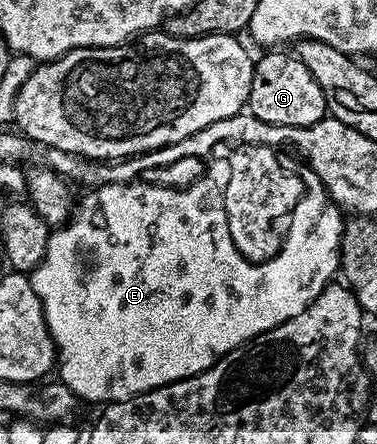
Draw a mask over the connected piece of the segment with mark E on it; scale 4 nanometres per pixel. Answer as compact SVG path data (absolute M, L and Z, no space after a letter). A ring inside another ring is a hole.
M304 168L301 176L305 199L303 204L299 205L291 229L291 241L287 241L287 249L283 249L283 254L256 268L239 263L239 257L235 256L235 249L231 249L231 241L227 241L227 229L223 229L223 209L220 209L219 197L215 197L215 189L210 189L207 185L197 183L195 189L191 189L191 193L186 193L181 187L166 189L163 185L147 185L149 183L131 181L127 185L97 185L90 191L84 192L87 194L84 195L83 202L80 205L78 202L74 206L66 224L56 228L48 236L41 263L29 274L31 287L37 295L40 307L43 308L47 331L51 335L52 343L55 344L57 373L59 369L58 380L73 390L76 398L82 400L84 397L87 401L99 401L98 403L124 401L126 397L133 397L137 393L148 393L150 389L205 371L231 349L236 349L238 345L243 345L249 339L293 319L293 315L307 309L312 299L334 278L331 276L340 272L345 217L342 217L344 214L340 206L331 200L326 187L314 171Z

